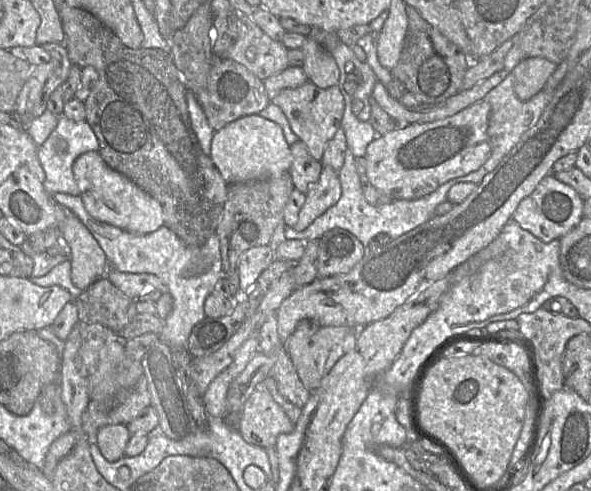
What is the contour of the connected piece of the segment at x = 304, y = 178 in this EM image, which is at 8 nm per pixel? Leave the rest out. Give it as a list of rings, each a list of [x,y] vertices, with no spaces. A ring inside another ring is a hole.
[[[299,140],[290,146],[292,165],[289,173],[294,188],[306,194],[319,180],[323,165],[313,159]]]

